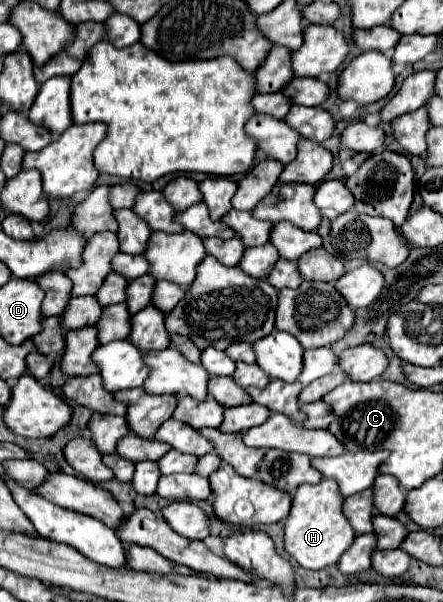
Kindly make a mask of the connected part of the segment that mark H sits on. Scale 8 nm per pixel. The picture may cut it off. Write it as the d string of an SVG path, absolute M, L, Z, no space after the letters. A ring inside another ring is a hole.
M323 479L317 485L299 485L299 489L295 491L291 513L283 529L285 531L283 545L285 545L285 551L303 569L317 571L317 569L335 565L339 557L351 547L351 541L355 539L355 531L345 519L341 505L343 505L343 497L339 495L337 483L331 479Z

